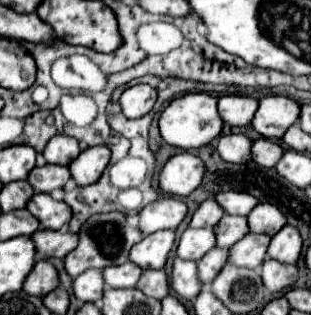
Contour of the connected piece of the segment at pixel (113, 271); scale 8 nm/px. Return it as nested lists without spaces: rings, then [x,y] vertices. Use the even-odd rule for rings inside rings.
[[[132,262],[122,266],[110,266],[104,270],[104,280],[110,288],[136,288],[138,278],[142,276],[142,268]]]

